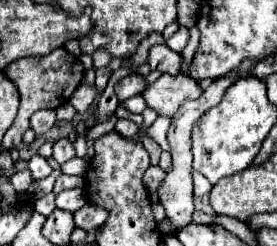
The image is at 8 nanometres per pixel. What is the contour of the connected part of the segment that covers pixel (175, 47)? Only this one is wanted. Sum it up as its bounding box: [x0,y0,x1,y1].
[166,25,190,53]

